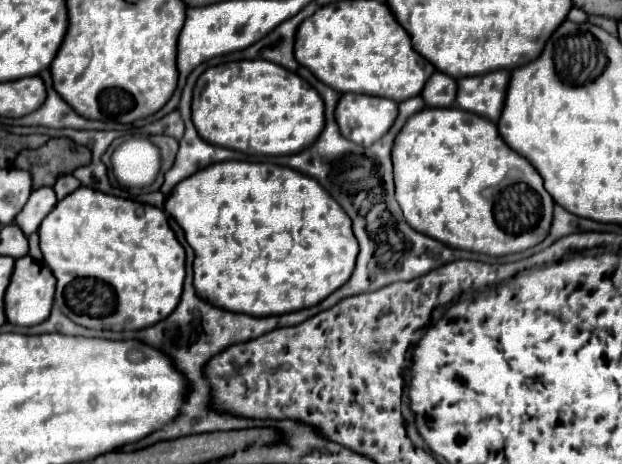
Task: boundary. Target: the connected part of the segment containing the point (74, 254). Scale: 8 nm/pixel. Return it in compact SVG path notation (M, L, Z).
M80 186L60 200L42 220L38 236L44 262L56 278L54 304L72 322L92 330L142 330L164 320L178 306L186 254L168 226L168 218L162 208Z

